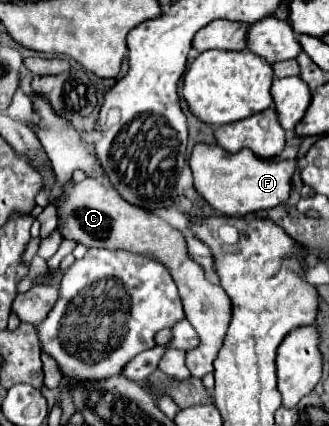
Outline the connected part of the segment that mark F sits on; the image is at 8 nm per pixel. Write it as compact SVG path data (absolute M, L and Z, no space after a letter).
M198 144L192 150L188 166L198 194L224 216L246 216L264 208L286 204L294 190L292 178L296 172L296 160L264 160L250 150L232 154L218 144Z

